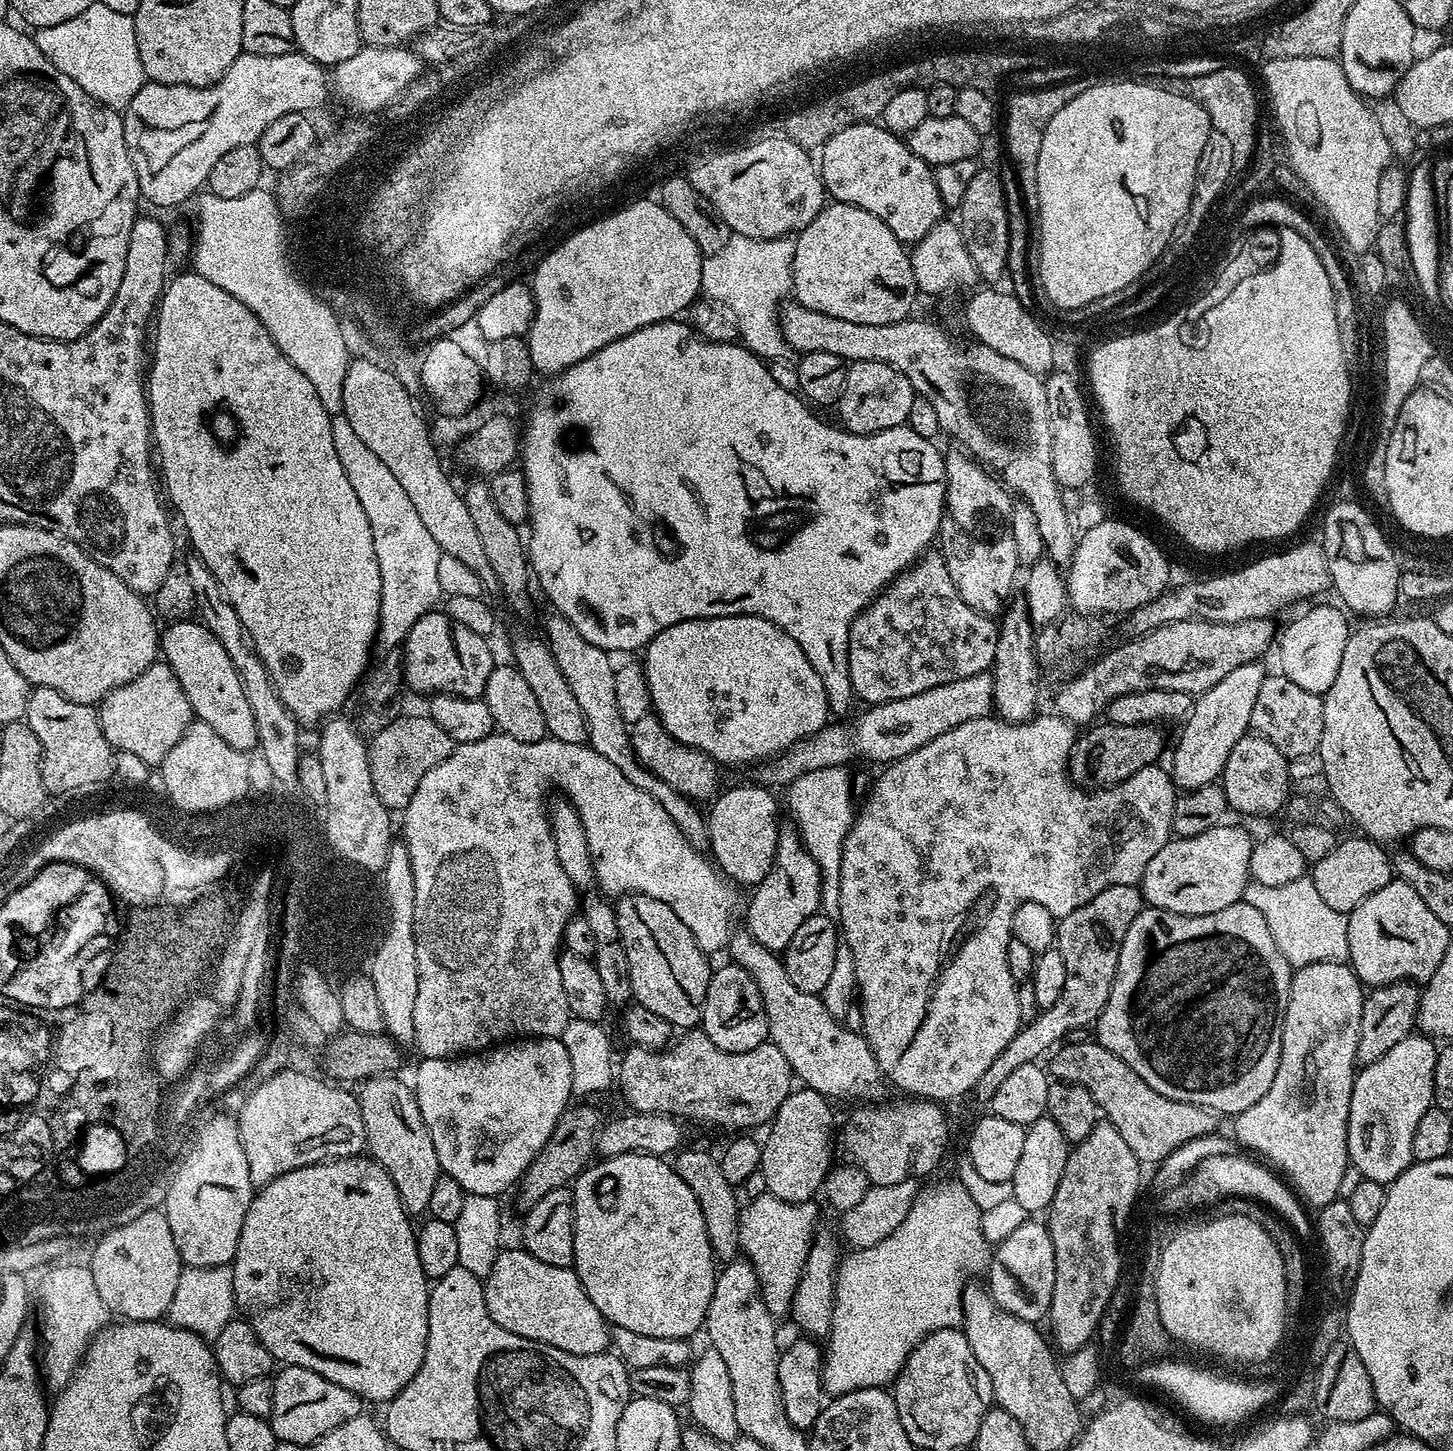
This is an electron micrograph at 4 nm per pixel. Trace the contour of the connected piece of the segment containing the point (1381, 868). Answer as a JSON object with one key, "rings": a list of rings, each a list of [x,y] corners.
{"rings":[[[1355,834],[1349,840],[1341,839],[1318,863],[1311,865],[1310,878],[1314,882],[1318,895],[1326,903],[1342,913],[1350,913],[1358,902],[1366,902],[1374,890],[1382,890],[1394,878],[1394,860],[1388,857],[1383,847],[1375,840],[1369,840],[1363,834]]]}

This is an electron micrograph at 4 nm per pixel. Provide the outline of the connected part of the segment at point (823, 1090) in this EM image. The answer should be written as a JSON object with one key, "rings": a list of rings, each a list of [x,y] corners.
{"rings":[[[747,930],[733,931],[726,952],[727,955],[732,955],[729,956],[731,963],[742,966],[742,970],[746,970],[746,974],[750,974],[754,982],[758,982],[758,992],[762,994],[762,1002],[766,1006],[768,1040],[778,1046],[778,1050],[782,1050],[786,1062],[790,1062],[793,1077],[801,1085],[810,1087],[827,1098],[868,1096],[875,1090],[876,1083],[882,1080],[882,1073],[867,1040],[859,1031],[851,1032],[850,1029],[844,1028],[848,1026],[836,1020],[830,1010],[826,1010],[823,999],[817,993],[798,990],[798,986],[790,982],[790,974],[786,974],[784,961],[777,953],[766,950],[766,946],[762,946],[762,942],[755,940]]]}

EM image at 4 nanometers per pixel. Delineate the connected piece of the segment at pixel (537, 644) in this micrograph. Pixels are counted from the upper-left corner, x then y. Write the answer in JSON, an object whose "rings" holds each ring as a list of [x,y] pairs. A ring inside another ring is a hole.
{"rings":[[[528,632],[514,633],[511,659],[515,667],[519,668],[522,678],[526,678],[531,692],[534,693],[534,699],[538,701],[544,719],[545,733],[558,742],[583,744],[588,739],[586,717],[582,715],[582,710],[574,699],[574,690],[570,690],[570,682],[566,682],[566,674],[562,674],[554,654],[548,649],[547,643],[539,635],[536,636],[531,636]]]}

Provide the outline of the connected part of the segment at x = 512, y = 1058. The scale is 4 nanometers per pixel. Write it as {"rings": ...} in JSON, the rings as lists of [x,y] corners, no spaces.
{"rings":[[[520,1038],[475,1054],[447,1060],[424,1058],[419,1062],[414,1091],[426,1130],[430,1130],[430,1142],[434,1142],[438,1154],[441,1173],[454,1178],[467,1195],[503,1197],[503,1192],[523,1177],[552,1136],[560,1115],[570,1107],[573,1094],[566,1046],[559,1038]]]}

